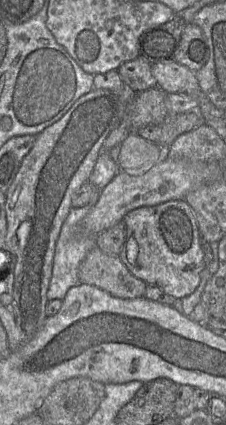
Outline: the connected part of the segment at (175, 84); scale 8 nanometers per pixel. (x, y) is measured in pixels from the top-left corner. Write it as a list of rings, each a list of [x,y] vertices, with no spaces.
[[[175,61],[151,64],[157,86],[165,93],[182,93],[197,98],[202,92],[195,72]]]

